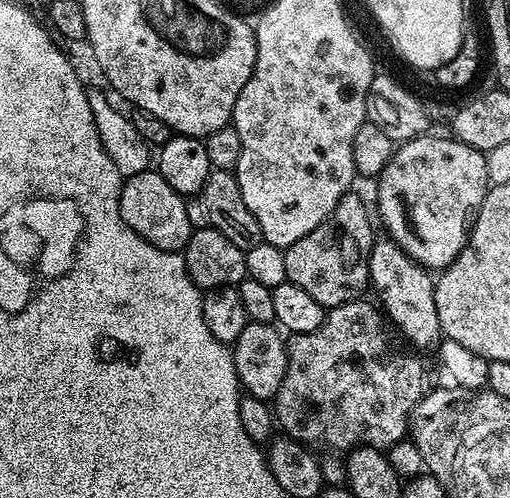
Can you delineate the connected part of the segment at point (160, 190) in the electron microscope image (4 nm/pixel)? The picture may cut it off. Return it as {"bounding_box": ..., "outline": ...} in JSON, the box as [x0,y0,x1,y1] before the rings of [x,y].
{"bounding_box":[119,171,193,253],"outline":[[[146,171],[126,178],[119,196],[119,206],[125,223],[133,227],[133,231],[137,231],[137,235],[153,247],[166,253],[177,253],[186,249],[193,232],[187,214],[187,201],[184,194],[165,183],[158,171]]]}

